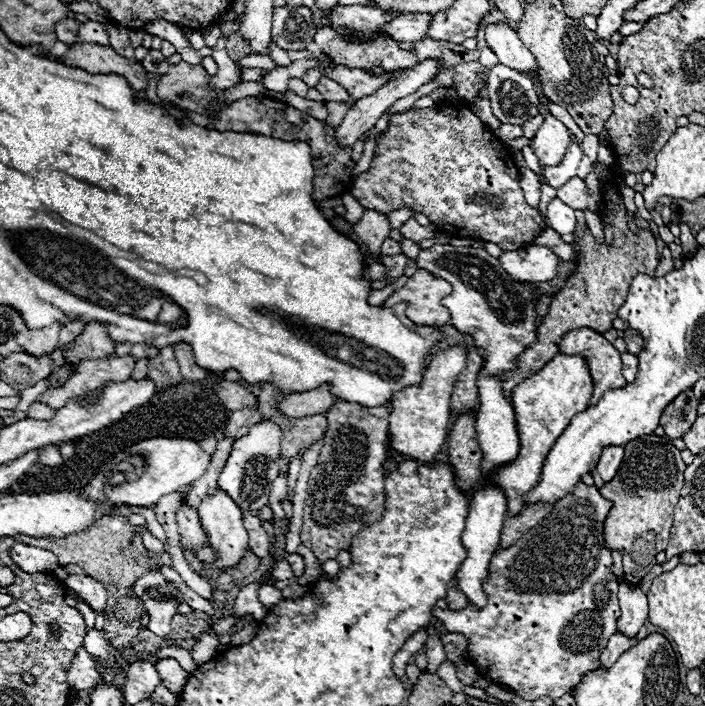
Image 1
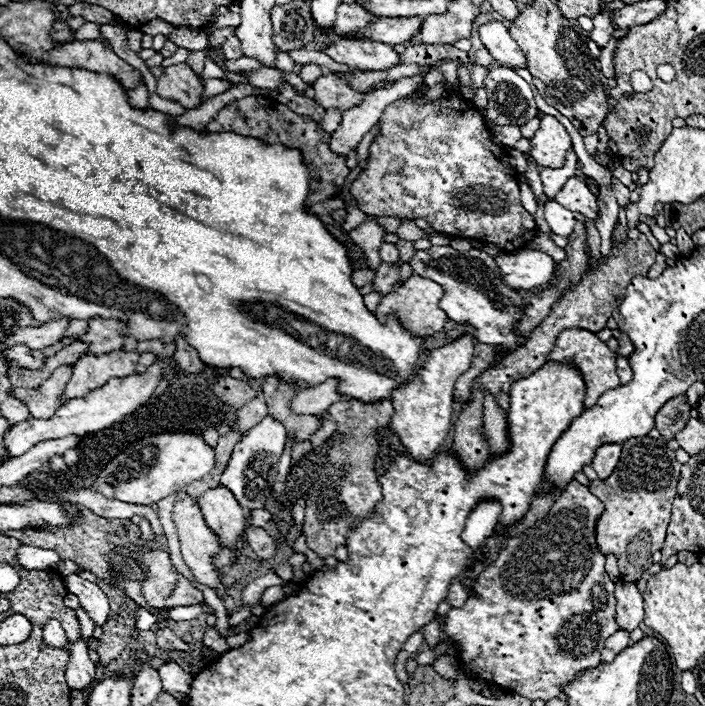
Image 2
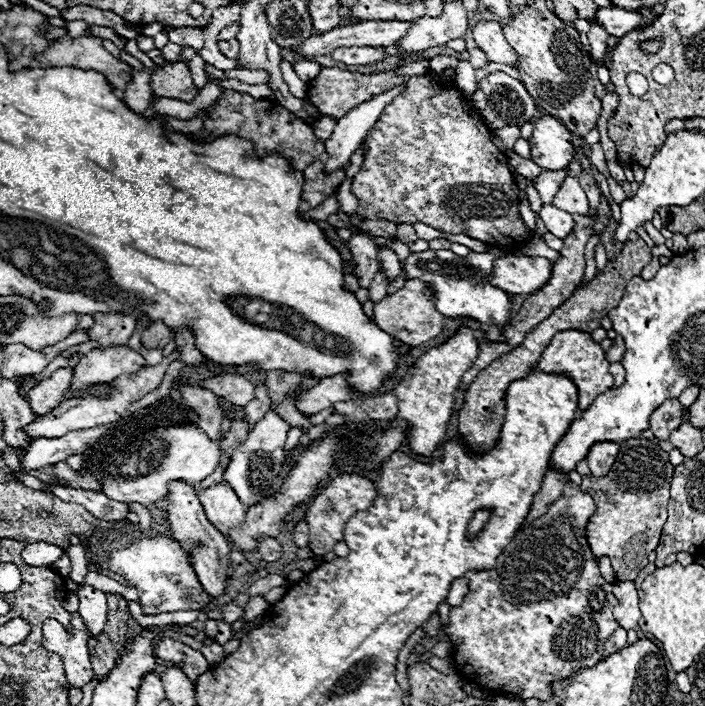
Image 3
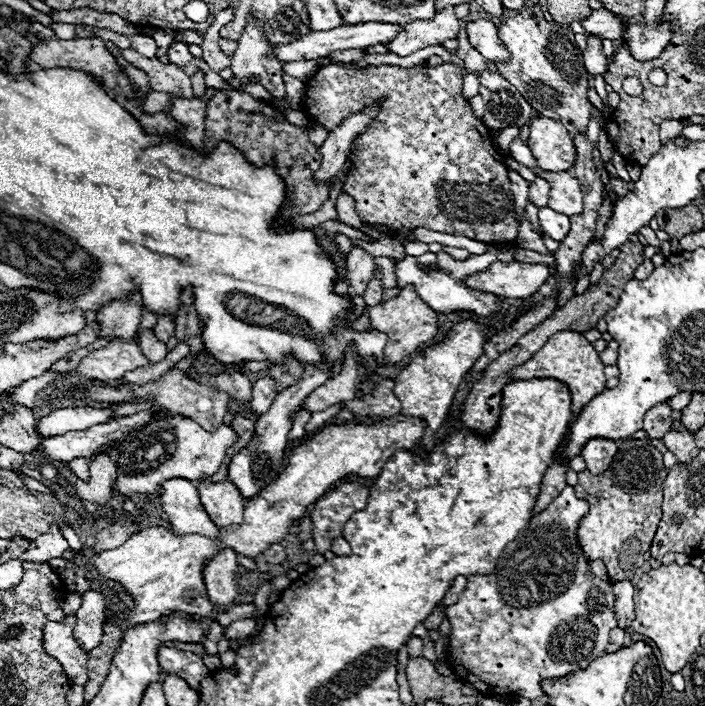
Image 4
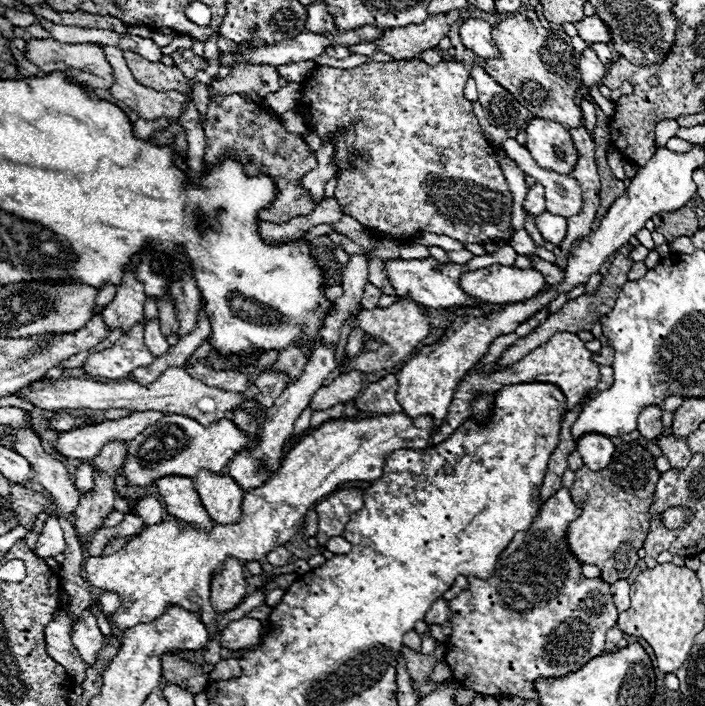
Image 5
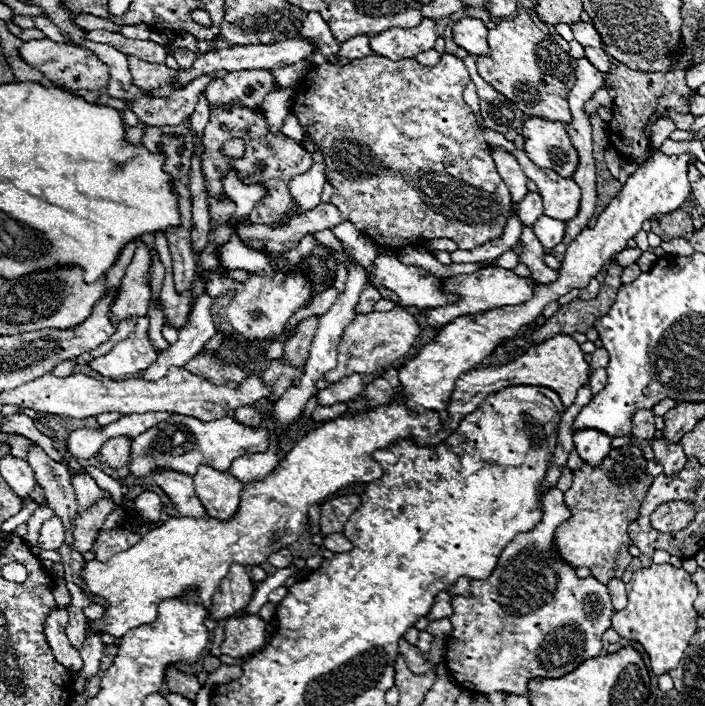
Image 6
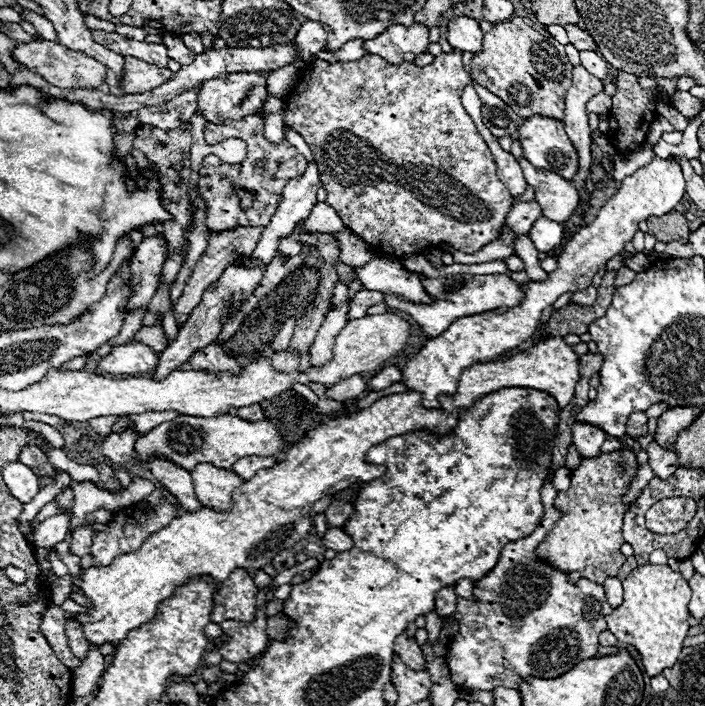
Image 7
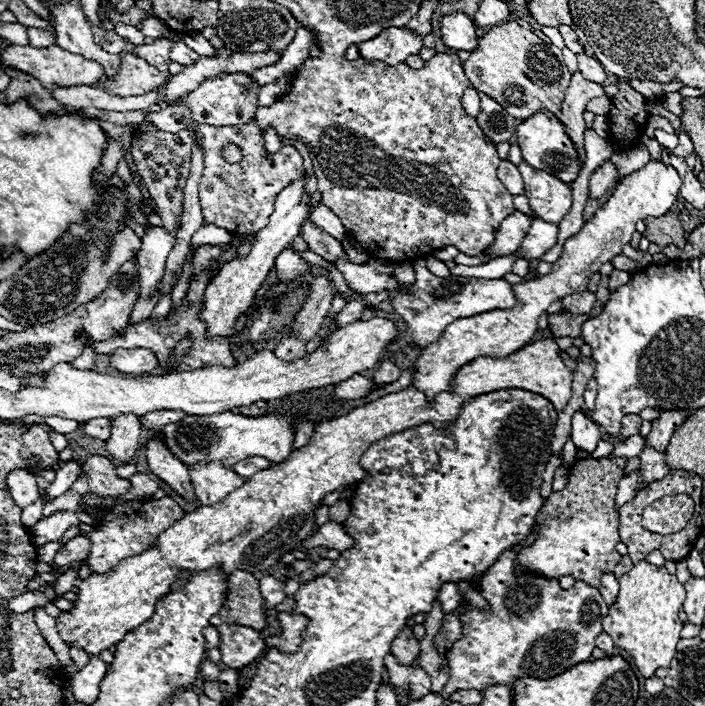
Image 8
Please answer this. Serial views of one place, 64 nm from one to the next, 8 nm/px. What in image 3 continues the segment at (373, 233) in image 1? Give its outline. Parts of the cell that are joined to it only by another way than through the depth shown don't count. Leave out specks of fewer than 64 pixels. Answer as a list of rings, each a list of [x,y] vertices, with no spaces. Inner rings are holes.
[[[362,232],[362,234],[354,234],[348,242],[348,248],[352,252],[354,276],[358,276],[360,288],[368,288],[374,274],[380,270],[380,262],[376,258],[378,246],[372,238],[374,236],[370,236],[368,232]]]

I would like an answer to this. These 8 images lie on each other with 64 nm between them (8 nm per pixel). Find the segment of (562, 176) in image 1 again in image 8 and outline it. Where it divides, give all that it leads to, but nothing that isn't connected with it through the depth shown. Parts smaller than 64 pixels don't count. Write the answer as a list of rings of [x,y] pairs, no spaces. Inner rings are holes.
[[[522,212],[510,214],[500,224],[496,240],[486,252],[490,252],[492,258],[500,258],[500,256],[508,256],[508,254],[516,252],[520,248],[520,244],[522,244],[522,238],[526,236],[530,224],[532,224],[532,220],[528,216],[524,216]]]

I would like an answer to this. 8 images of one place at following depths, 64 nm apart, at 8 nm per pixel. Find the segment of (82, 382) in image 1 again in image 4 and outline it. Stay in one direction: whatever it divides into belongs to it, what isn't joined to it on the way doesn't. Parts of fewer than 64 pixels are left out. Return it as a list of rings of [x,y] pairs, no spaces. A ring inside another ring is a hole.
[[[116,338],[108,346],[92,350],[78,366],[78,374],[94,380],[120,380],[126,372],[148,364],[150,360],[144,356],[134,338]]]

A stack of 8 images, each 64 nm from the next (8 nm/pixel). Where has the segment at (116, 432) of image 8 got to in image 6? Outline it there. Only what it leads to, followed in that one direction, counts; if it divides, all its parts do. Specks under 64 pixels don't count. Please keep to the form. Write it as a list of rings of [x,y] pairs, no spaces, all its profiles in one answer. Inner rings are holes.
[[[116,436],[106,440],[100,448],[100,460],[110,468],[122,468],[130,462],[130,444],[132,440],[128,436]]]

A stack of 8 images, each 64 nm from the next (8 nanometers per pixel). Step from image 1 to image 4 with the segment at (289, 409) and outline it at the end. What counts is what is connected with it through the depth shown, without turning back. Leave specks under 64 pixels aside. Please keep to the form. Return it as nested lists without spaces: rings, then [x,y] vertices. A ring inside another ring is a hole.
[[[350,342],[346,348],[346,360],[344,360],[342,372],[330,380],[326,380],[326,384],[322,384],[322,388],[314,390],[306,398],[304,410],[320,412],[320,410],[326,410],[334,404],[354,400],[358,384],[360,384],[358,376],[360,376],[360,370],[356,368],[356,346]]]

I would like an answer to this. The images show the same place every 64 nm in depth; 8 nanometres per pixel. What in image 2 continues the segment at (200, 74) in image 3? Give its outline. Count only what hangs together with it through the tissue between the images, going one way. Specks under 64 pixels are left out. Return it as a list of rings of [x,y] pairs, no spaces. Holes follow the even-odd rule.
[[[200,50],[200,52],[190,52],[190,56],[188,56],[188,64],[190,64],[190,68],[200,76],[202,74],[202,70],[204,70],[204,60],[206,60],[206,50]]]

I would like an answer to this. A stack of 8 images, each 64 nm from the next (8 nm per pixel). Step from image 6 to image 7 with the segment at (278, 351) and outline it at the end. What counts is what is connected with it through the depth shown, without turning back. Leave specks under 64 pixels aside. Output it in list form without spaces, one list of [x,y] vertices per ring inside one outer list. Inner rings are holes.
[[[304,308],[304,310],[302,310],[300,314],[296,314],[294,318],[288,318],[288,320],[280,326],[280,330],[278,330],[276,338],[274,338],[274,350],[282,350],[282,348],[288,346],[288,342],[290,342],[290,338],[292,338],[292,332],[294,332],[296,318],[302,318],[302,314],[304,314],[306,310],[308,310],[308,308]]]

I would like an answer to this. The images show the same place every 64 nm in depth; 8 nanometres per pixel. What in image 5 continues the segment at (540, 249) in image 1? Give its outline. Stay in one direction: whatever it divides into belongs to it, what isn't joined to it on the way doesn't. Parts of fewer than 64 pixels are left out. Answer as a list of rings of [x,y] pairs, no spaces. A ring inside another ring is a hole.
[[[494,264],[490,268],[466,272],[458,280],[460,288],[482,304],[518,304],[530,300],[544,288],[544,278],[536,270]]]

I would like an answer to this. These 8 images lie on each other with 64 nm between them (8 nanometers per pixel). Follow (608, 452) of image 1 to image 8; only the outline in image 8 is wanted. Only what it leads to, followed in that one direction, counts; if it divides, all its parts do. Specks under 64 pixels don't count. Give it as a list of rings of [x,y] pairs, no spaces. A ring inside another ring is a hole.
[[[584,410],[574,412],[570,438],[572,438],[572,442],[574,442],[578,448],[582,448],[582,450],[586,450],[586,452],[592,452],[592,450],[596,448],[596,444],[600,442],[600,430],[598,430],[598,426],[584,414]]]

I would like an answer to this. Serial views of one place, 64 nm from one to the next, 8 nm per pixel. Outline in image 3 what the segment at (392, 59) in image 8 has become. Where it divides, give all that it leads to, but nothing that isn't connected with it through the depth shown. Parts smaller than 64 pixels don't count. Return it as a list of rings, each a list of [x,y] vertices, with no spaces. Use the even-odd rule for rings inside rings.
[[[462,2],[444,4],[444,12],[436,18],[418,18],[408,28],[406,36],[398,40],[400,52],[418,52],[432,46],[444,46],[454,38],[462,38],[468,30],[468,16]]]

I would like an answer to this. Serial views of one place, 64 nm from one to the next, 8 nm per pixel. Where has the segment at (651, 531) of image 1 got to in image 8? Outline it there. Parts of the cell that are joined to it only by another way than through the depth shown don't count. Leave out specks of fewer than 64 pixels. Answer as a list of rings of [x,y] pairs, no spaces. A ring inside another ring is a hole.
[[[584,458],[570,466],[566,488],[552,492],[536,516],[534,528],[538,528],[538,540],[524,546],[514,564],[538,576],[572,576],[590,586],[598,586],[598,576],[602,576],[602,572],[614,572],[614,566],[620,562],[620,554],[614,550],[620,542],[614,496],[616,484],[624,478],[624,464],[626,458]]]

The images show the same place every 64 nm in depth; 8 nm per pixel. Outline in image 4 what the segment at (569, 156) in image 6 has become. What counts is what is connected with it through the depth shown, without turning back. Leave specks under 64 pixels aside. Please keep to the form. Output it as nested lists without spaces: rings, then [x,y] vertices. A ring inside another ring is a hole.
[[[552,118],[530,120],[530,136],[526,144],[542,170],[566,172],[574,166],[576,148],[572,134]]]

